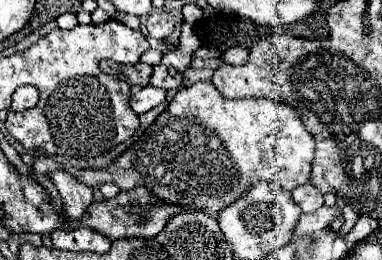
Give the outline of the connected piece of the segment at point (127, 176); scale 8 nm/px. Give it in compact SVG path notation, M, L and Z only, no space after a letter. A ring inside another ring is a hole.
M196 82L182 88L170 106L144 132L144 138L136 140L110 166L98 170L76 170L48 156L40 156L34 158L32 170L50 178L58 168L86 186L110 182L122 192L130 192L136 186L148 186L152 196L158 196L162 204L188 210L200 208L210 218L218 218L220 210L230 206L248 192L250 186L262 180L276 182L286 192L308 184L312 176L312 160L312 134L288 104L266 98L226 100L212 82ZM220 140L226 154L220 154Z

